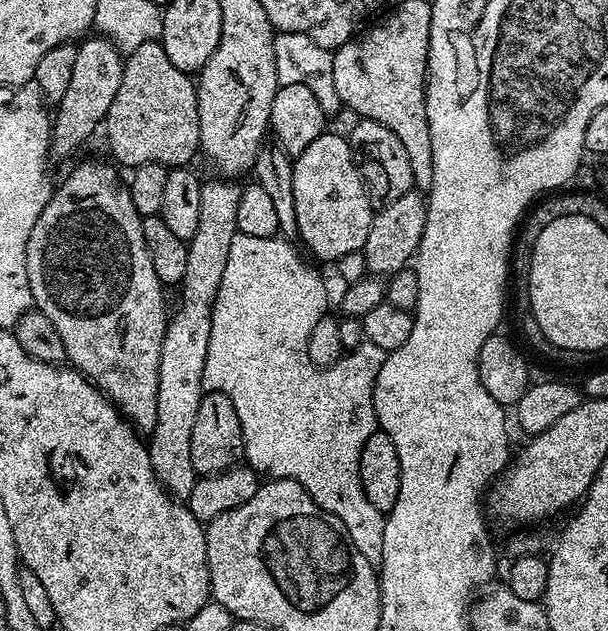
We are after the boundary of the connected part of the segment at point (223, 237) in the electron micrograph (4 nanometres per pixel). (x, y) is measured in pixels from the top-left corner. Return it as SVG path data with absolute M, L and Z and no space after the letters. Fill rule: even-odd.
M221 176L202 181L199 192L199 225L195 227L195 236L191 236L187 243L187 272L179 284L181 303L177 311L172 311L171 317L165 323L163 348L159 356L159 416L155 418L155 428L151 432L153 439L148 439L151 466L155 468L155 476L161 481L161 487L168 490L178 500L188 499L195 488L198 475L191 464L191 431L195 429L195 419L199 416L199 404L205 390L203 384L203 368L207 364L207 348L211 344L211 320L213 319L213 305L219 292L219 284L223 284L223 272L227 269L227 256L231 252L231 240L239 233L237 215L239 213L239 196L242 192L240 185L233 180L226 180Z

